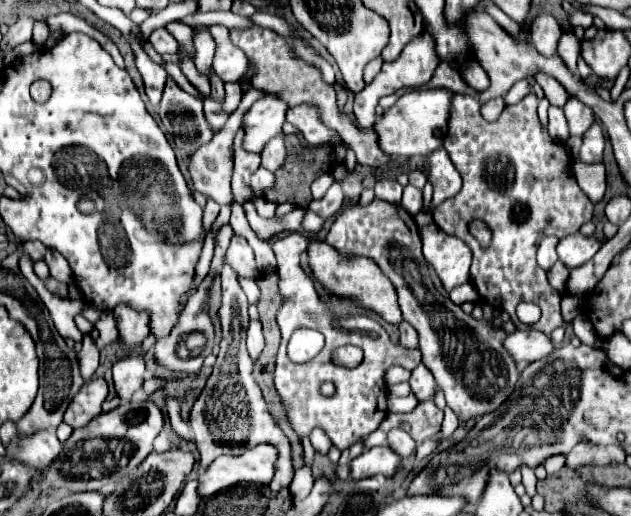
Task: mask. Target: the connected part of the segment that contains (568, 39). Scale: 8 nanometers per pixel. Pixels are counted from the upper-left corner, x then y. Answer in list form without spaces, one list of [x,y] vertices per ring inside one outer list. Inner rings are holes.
[[[564,31],[560,45],[558,45],[558,55],[564,61],[564,65],[576,73],[576,59],[578,59],[578,39],[572,31]]]

